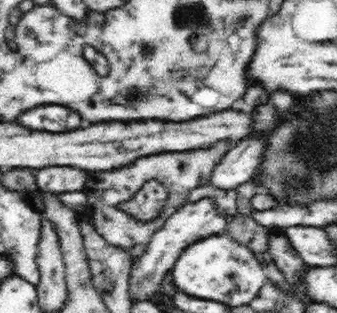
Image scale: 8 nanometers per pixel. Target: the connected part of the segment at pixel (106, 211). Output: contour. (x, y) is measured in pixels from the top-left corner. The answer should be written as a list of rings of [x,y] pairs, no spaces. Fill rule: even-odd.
[[[218,141],[212,149],[196,149],[196,151],[159,153],[127,163],[126,166],[117,167],[115,170],[87,172],[88,180],[84,182],[83,187],[85,194],[89,199],[90,209],[88,213],[93,220],[93,228],[97,230],[98,234],[102,235],[108,243],[116,247],[126,249],[133,256],[135,262],[136,257],[140,257],[140,255],[147,250],[148,243],[151,242],[152,235],[155,234],[155,231],[162,229],[164,222],[170,218],[172,214],[176,213],[178,208],[188,203],[187,195],[192,192],[193,189],[206,185],[209,175],[212,173],[214,167],[222,161],[223,154],[225,154],[232,147],[234,147],[233,143],[230,143],[229,141]],[[148,181],[158,181],[158,183],[161,183],[167,191],[163,208],[156,217],[142,220],[124,210],[116,209],[116,206],[119,203],[126,203],[126,201],[130,201],[130,199],[134,199],[134,197],[136,197],[136,193],[138,193],[138,191],[140,191],[140,189],[142,189]]]

